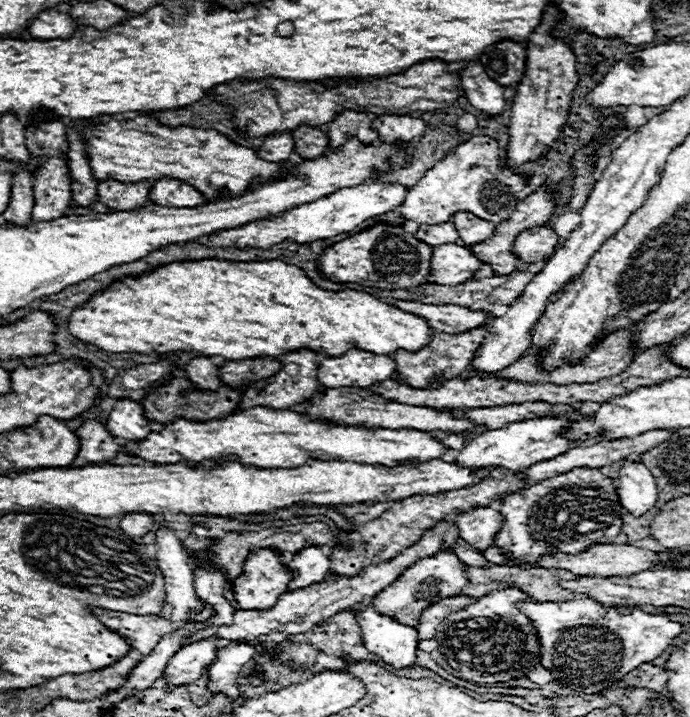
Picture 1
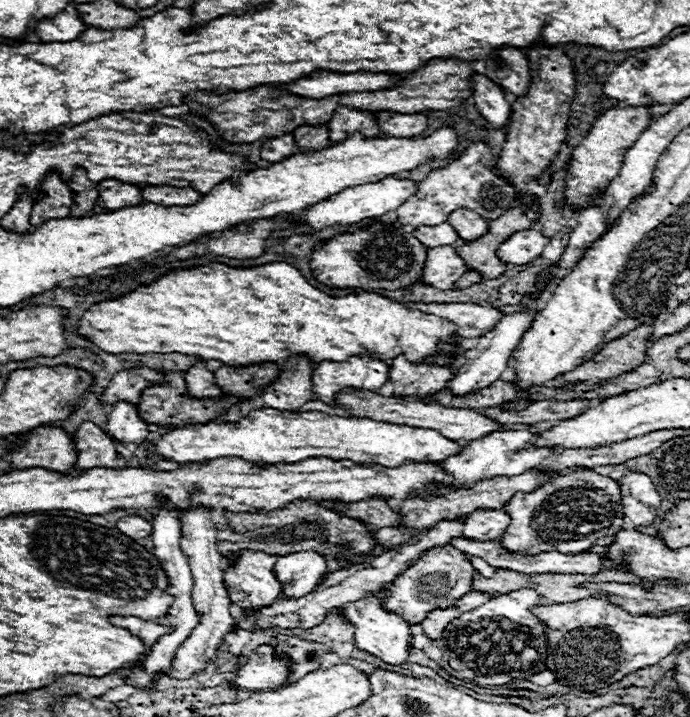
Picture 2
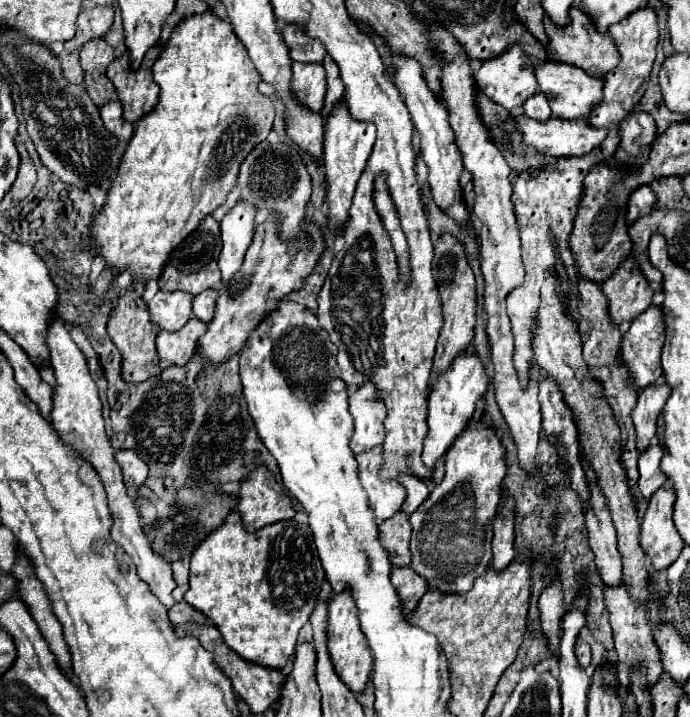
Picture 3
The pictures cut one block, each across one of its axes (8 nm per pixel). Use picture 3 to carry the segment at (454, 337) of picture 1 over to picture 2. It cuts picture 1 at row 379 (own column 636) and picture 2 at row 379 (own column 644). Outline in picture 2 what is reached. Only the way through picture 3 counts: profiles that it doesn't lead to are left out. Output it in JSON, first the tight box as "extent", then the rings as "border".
{"extent":[388,356,456,398],"border":[[[404,356],[388,362],[388,382],[392,382],[396,398],[420,398],[420,394],[434,394],[446,386],[452,378],[456,362],[438,368],[434,364],[410,364]]]}

